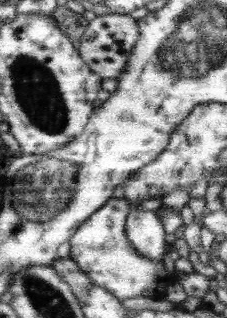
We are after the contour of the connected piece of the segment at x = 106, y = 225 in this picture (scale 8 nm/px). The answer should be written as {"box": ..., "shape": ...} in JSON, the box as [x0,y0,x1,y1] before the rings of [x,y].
{"box":[68,198,181,300],"shape":[[[112,198],[99,208],[68,241],[71,245],[70,257],[75,259],[79,269],[91,276],[95,283],[119,297],[119,300],[137,296],[164,298],[167,286],[181,282],[180,277],[175,272],[169,274],[162,260],[147,258],[128,242],[126,220],[130,208],[129,201],[117,198]]]}

